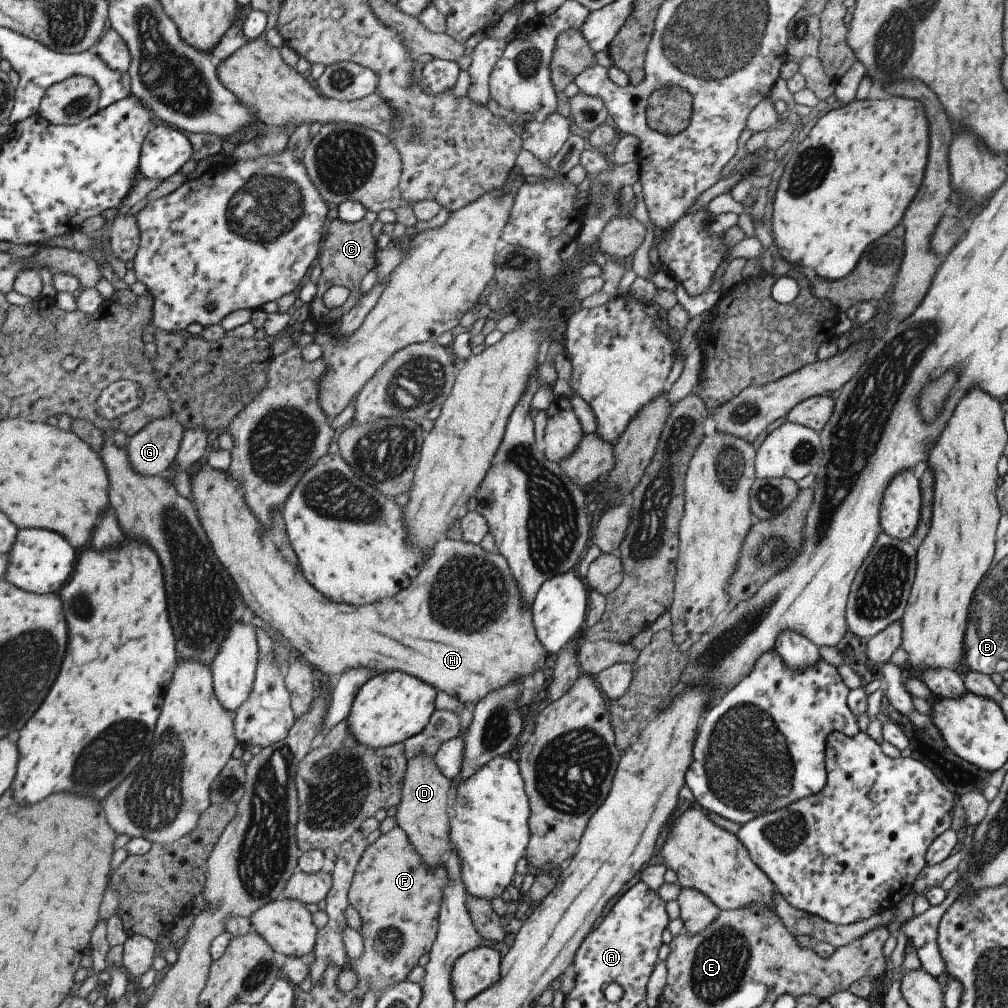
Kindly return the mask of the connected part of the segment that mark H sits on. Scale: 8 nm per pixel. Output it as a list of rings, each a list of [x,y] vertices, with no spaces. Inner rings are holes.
[[[193,463],[186,474],[203,532],[207,534],[217,560],[235,582],[245,608],[252,611],[257,621],[268,624],[280,634],[291,648],[322,673],[322,677],[334,679],[347,668],[370,668],[375,674],[404,672],[471,709],[485,694],[519,678],[523,681],[530,679],[535,670],[543,669],[547,654],[533,630],[531,607],[523,604],[505,560],[496,552],[487,554],[479,544],[439,537],[414,579],[392,597],[367,606],[331,602],[315,592],[293,564],[281,558],[269,532],[255,518],[245,502],[243,489],[233,478],[207,463],[205,466]]]

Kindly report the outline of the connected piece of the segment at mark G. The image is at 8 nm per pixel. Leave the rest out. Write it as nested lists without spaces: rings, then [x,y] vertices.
[[[171,414],[169,418],[151,420],[139,432],[127,438],[125,452],[131,468],[139,476],[161,474],[177,454],[183,431],[183,426]]]

